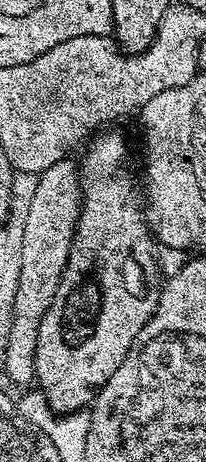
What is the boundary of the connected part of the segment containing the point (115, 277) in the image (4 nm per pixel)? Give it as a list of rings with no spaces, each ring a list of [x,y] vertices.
[[[106,132],[103,136],[95,135],[89,141],[90,149],[86,152],[82,164],[80,160],[80,184],[82,190],[82,203],[78,214],[78,224],[74,227],[74,234],[71,238],[70,253],[67,256],[67,264],[64,266],[59,284],[56,286],[55,296],[52,298],[51,305],[48,306],[43,320],[39,324],[38,337],[36,338],[34,354],[34,375],[33,379],[38,382],[37,391],[41,393],[46,401],[47,407],[57,414],[64,412],[74,412],[77,408],[85,409],[93,401],[96,390],[106,384],[110,375],[124,362],[124,354],[132,346],[136,334],[144,330],[144,326],[150,321],[150,315],[154,312],[155,305],[158,304],[159,285],[154,285],[154,248],[155,241],[150,235],[150,226],[144,219],[143,209],[140,207],[140,196],[134,193],[134,180],[125,172],[126,168],[126,140],[118,132]]]

